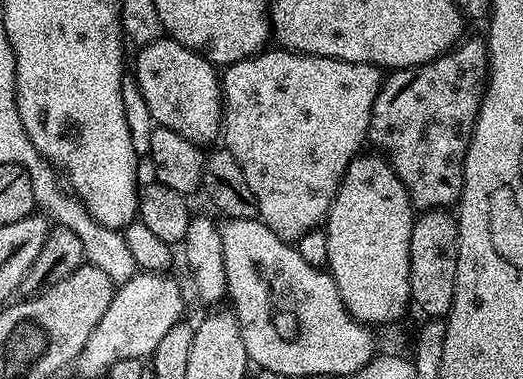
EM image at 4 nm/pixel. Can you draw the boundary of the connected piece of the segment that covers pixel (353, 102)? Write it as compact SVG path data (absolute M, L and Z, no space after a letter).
M272 47L267 51L261 51L255 57L242 59L223 70L224 123L222 126L222 145L223 148L230 151L230 155L234 155L234 159L238 159L242 172L246 174L246 183L250 183L250 187L256 196L256 211L259 220L263 221L266 227L270 227L270 231L274 231L274 235L278 235L284 241L294 243L311 229L317 228L327 218L332 201L336 198L340 181L344 177L344 172L348 169L348 164L352 162L353 157L363 150L360 148L366 145L374 99L378 95L381 84L382 73L377 66L367 65L366 63L350 63L342 59L330 59L329 57L319 57L309 53L294 53L291 49L283 47Z

